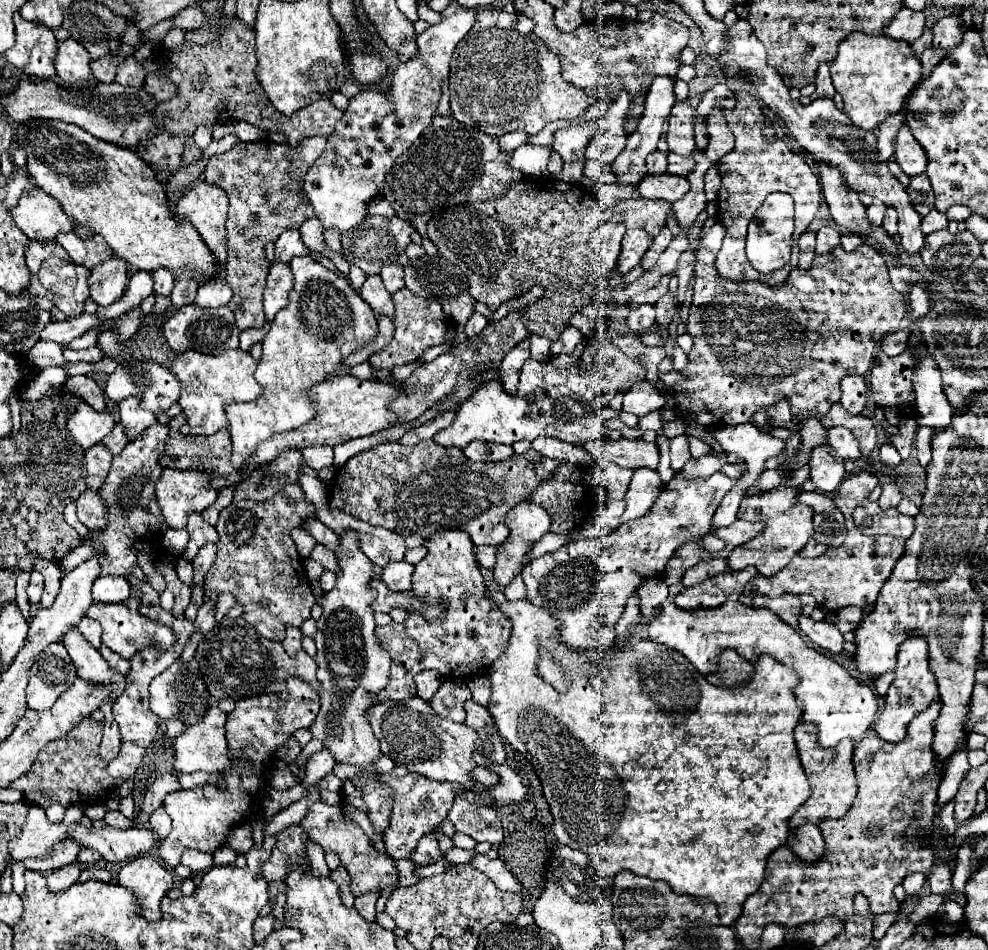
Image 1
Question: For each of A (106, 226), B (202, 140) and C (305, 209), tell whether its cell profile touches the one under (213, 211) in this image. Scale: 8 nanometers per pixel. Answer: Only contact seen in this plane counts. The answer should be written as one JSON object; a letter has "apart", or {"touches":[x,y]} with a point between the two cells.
{"A":{"touches":[200,236]},"B":"apart","C":{"touches":[225,216]}}

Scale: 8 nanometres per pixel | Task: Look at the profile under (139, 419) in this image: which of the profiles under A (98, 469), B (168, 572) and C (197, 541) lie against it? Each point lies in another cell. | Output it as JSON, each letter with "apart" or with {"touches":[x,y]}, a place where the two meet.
{"A":"apart","B":{"touches":[142,431]},"C":"apart"}

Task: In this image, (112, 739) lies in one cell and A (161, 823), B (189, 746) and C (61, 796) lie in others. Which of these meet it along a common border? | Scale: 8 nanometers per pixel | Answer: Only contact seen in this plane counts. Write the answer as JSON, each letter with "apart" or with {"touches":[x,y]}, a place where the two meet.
{"A":"apart","B":"apart","C":{"touches":[100,743]}}

